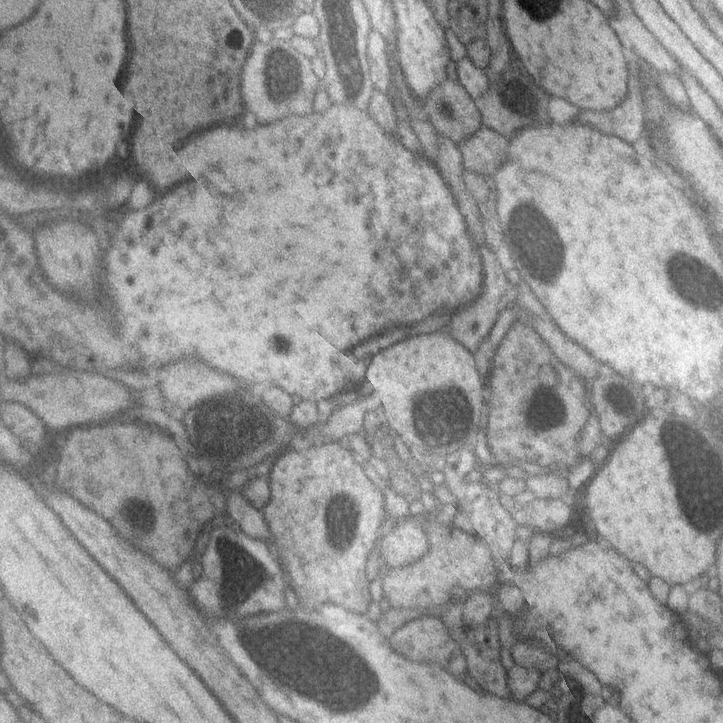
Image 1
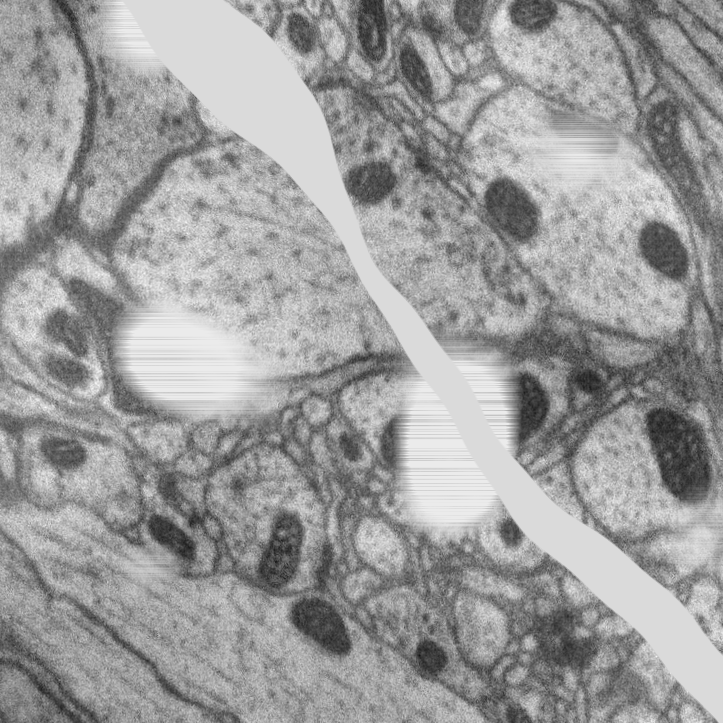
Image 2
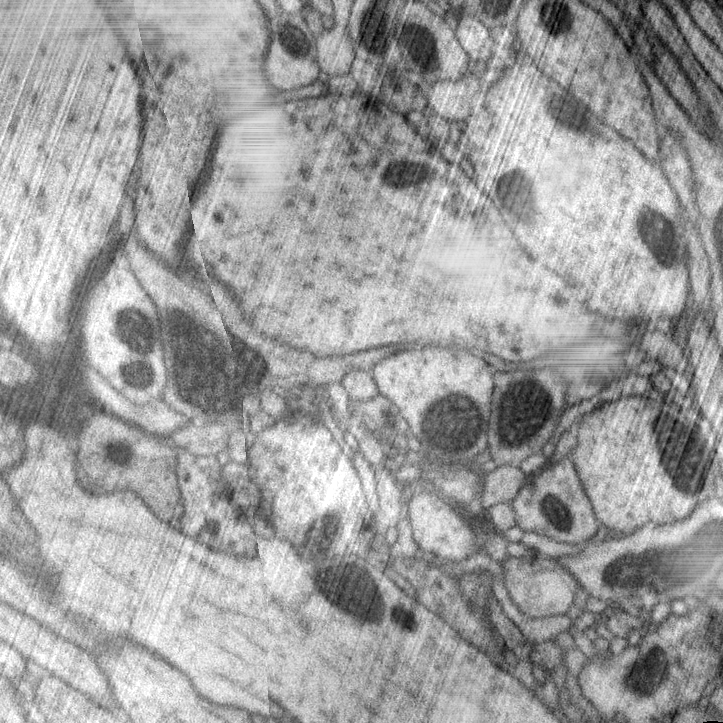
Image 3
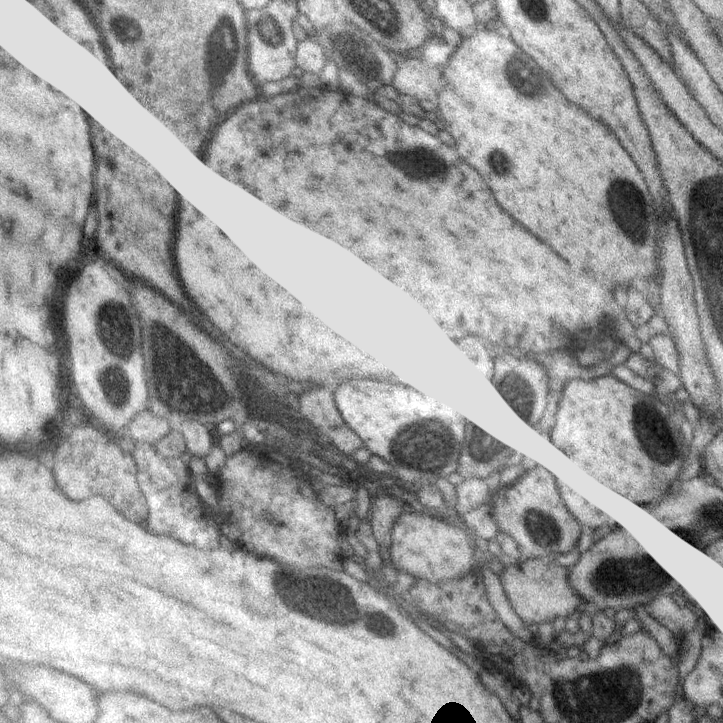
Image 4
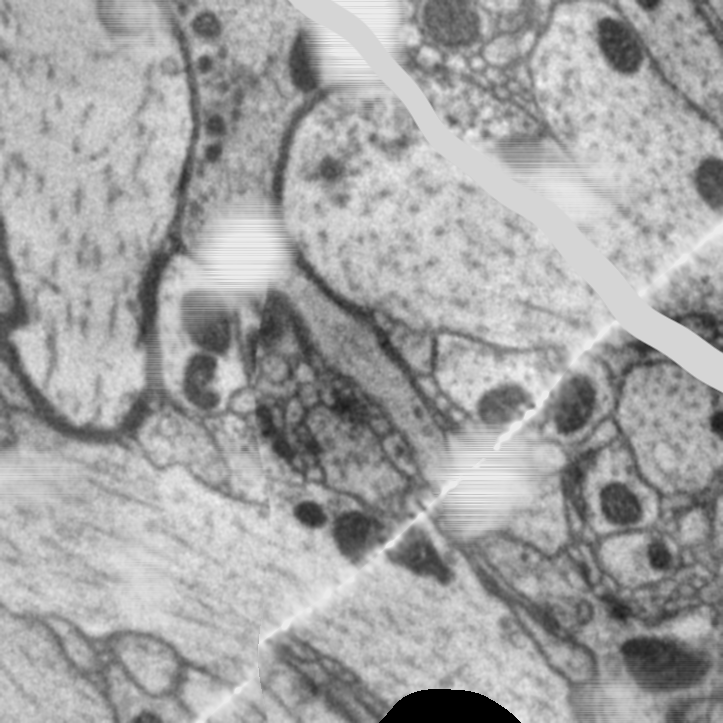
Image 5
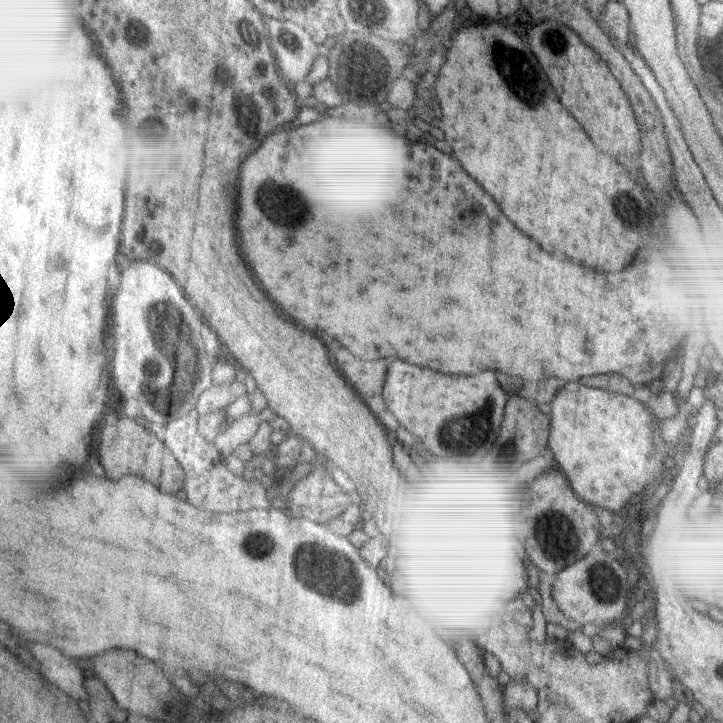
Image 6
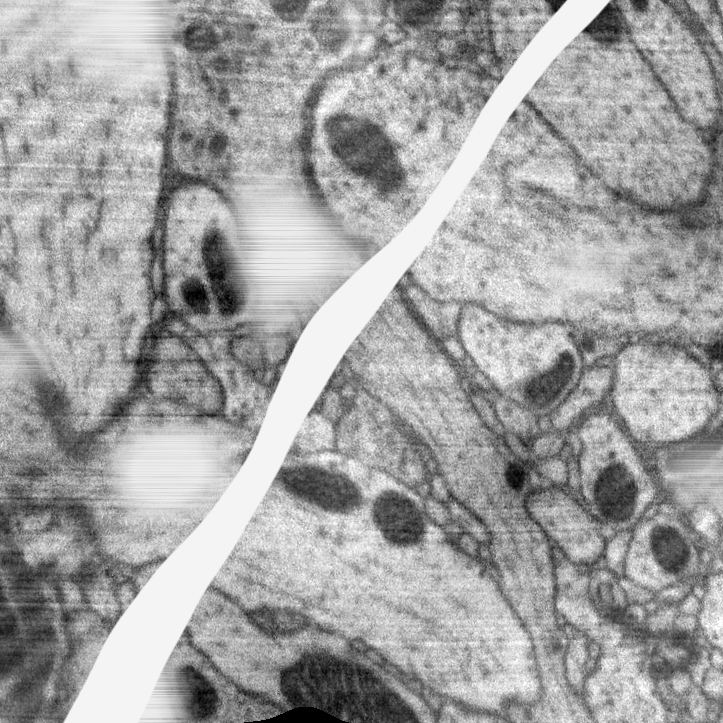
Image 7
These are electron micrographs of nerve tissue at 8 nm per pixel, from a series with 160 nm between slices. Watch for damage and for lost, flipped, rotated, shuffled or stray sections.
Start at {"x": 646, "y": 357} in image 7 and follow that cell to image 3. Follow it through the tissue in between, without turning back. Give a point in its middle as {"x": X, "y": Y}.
{"x": 642, "y": 462}

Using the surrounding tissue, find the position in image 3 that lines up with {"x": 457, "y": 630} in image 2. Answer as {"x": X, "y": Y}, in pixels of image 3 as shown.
{"x": 503, "y": 601}

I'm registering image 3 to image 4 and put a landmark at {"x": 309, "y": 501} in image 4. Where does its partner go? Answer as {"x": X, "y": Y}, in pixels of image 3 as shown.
{"x": 341, "y": 474}

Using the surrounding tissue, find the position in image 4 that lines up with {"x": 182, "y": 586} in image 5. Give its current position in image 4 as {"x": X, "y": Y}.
{"x": 111, "y": 620}

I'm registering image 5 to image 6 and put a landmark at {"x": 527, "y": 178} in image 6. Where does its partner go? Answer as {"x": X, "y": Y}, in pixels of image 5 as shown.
{"x": 607, "y": 134}

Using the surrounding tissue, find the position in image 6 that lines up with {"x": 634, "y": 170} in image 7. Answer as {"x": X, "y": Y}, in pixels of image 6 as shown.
{"x": 550, "y": 211}

